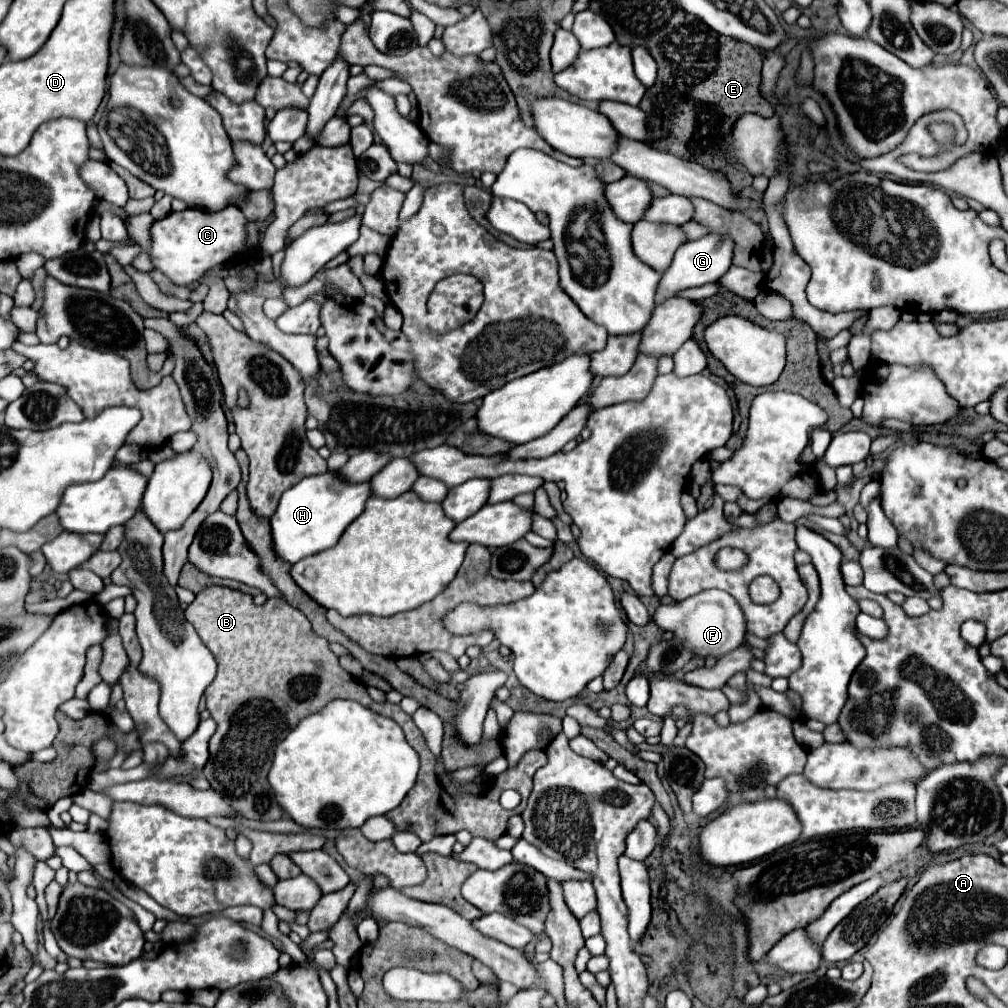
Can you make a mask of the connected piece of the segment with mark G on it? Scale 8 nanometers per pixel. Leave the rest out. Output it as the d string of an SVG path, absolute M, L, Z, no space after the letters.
M708 233L706 237L702 237L698 241L682 243L678 247L670 267L662 273L662 277L658 281L656 295L670 299L670 297L676 297L684 289L702 287L706 283L718 281L728 271L728 267L732 265L732 247L734 247L734 243L730 241L730 237L722 237L722 235L714 235L714 233Z

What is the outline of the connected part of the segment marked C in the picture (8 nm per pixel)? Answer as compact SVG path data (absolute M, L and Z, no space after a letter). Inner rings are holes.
M228 207L222 209L220 213L202 213L198 209L184 209L180 213L168 213L164 219L154 221L150 227L150 259L154 269L162 271L174 285L190 285L196 279L200 279L204 275L204 271L208 271L210 267L218 265L218 263L228 263L228 261L236 261L236 259L246 259L252 253L248 253L248 249L244 247L244 239L246 239L246 217L242 215L242 211L238 207Z

